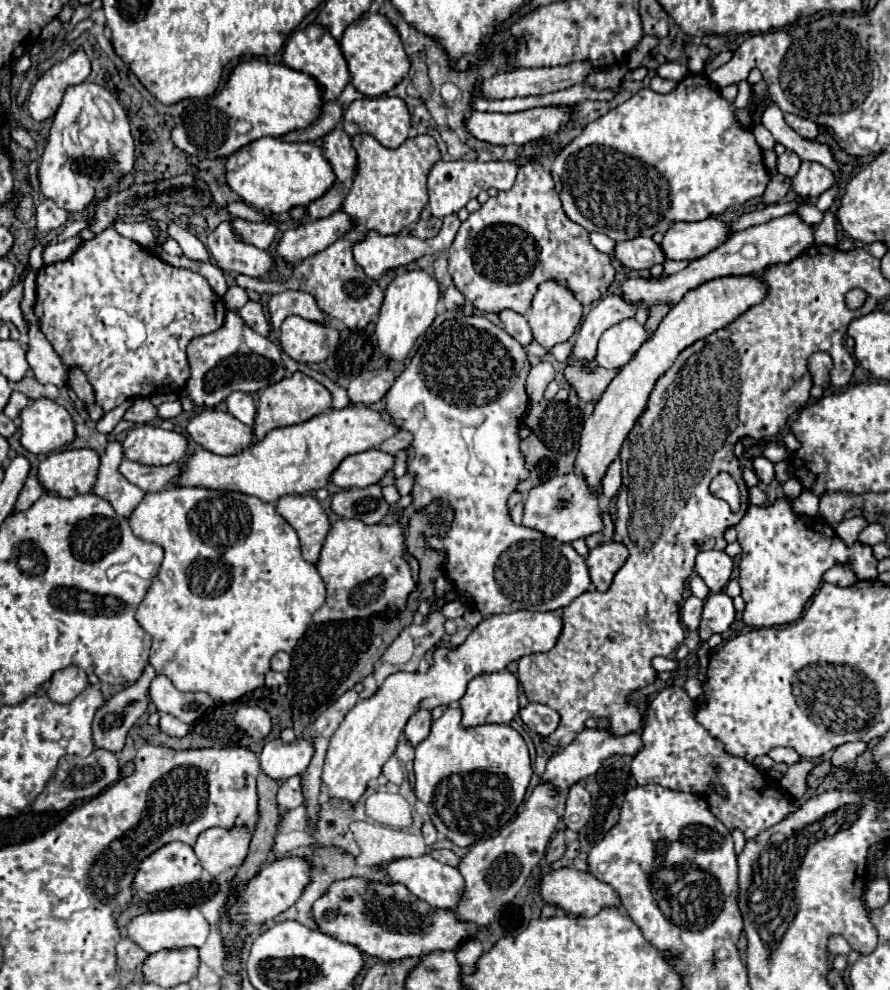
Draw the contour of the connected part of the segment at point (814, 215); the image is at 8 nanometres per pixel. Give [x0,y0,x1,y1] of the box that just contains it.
[796,203,824,225]

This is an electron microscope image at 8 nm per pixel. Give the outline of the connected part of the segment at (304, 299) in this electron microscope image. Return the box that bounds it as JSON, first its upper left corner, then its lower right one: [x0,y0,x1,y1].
[268,291,324,333]

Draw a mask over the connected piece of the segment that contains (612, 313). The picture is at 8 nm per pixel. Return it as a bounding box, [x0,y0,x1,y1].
[570,291,640,363]

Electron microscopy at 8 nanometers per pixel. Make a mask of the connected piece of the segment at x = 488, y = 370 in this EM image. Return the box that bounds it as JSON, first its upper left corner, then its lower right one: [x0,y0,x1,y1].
[386,315,590,615]

